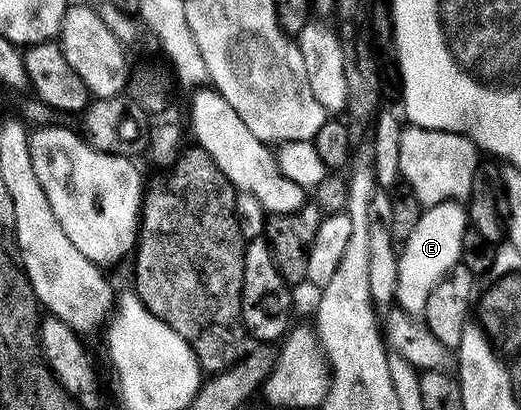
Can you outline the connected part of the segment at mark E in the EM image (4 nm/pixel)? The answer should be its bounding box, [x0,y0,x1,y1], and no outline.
[395,201,469,316]

